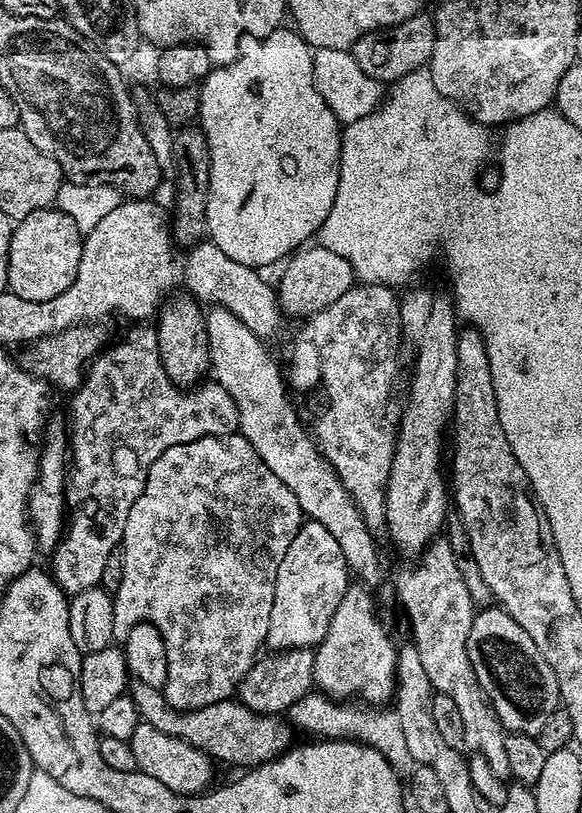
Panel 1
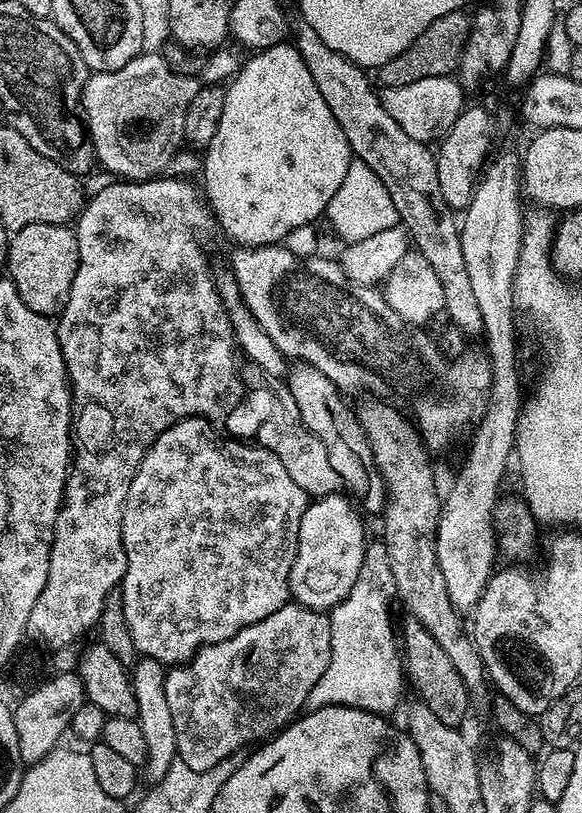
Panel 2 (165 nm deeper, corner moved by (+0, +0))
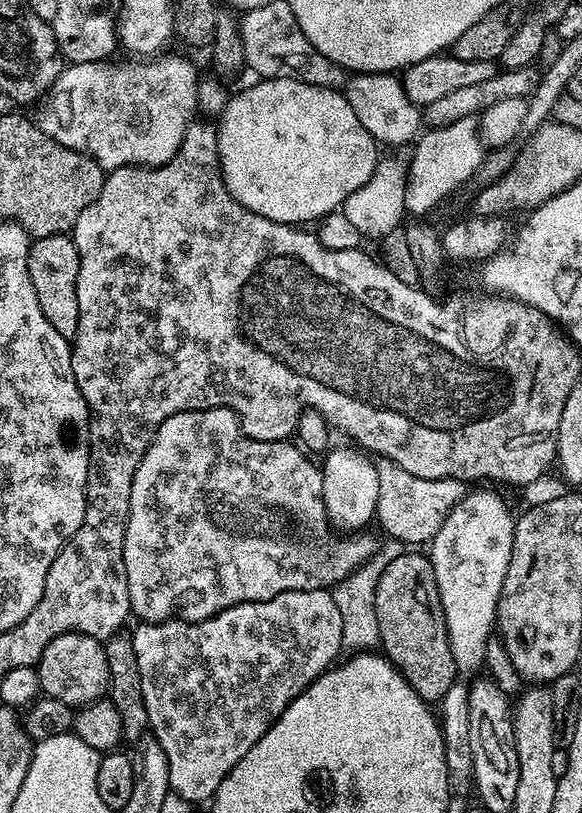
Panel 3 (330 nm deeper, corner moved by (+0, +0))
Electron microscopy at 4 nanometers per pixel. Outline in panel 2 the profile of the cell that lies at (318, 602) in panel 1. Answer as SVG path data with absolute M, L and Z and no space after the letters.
M333 494L313 499L308 509L302 514L302 522L298 526L298 542L294 562L290 566L290 578L288 579L288 595L293 601L297 600L299 607L304 610L312 608L324 608L330 610L346 594L350 594L354 582L358 582L358 570L364 565L364 526L360 522L361 513L352 512L354 504L347 495Z

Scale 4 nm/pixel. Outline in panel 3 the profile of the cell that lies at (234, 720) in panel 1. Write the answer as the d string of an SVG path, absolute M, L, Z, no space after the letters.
M67 632L54 638L50 646L42 650L42 658L35 670L40 679L41 693L69 706L103 700L108 691L108 667L103 643L81 632Z

